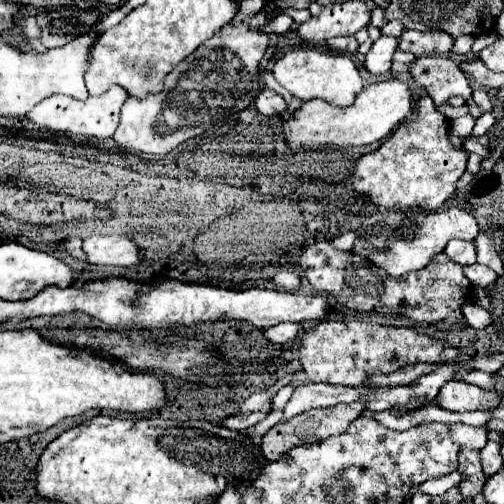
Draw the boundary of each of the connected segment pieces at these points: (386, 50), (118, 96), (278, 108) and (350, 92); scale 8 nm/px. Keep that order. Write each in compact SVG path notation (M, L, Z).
M380 35L380 39L372 45L372 49L366 53L366 61L364 67L372 73L372 75L384 75L390 71L392 65L392 55L398 49L398 41L396 37L386 37Z
M118 85L110 87L106 93L102 93L98 97L88 97L86 101L68 99L64 95L52 95L48 99L44 99L40 105L36 105L26 115L26 119L34 121L40 127L60 131L60 133L76 133L76 135L88 135L88 137L110 137L118 127L120 107L126 99L128 99L128 93Z
M262 89L260 95L254 99L254 105L258 109L258 113L266 115L266 117L272 117L272 115L280 115L284 109L286 109L286 103L282 99L282 95L278 95L276 91L272 89Z
M298 49L280 57L272 69L274 79L302 101L326 99L336 105L352 105L356 95L362 91L362 77L348 55L320 53L318 49Z

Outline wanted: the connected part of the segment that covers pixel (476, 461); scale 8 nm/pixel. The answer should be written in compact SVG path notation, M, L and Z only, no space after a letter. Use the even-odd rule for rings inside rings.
M464 447L464 449L460 451L460 455L458 455L458 471L460 471L460 475L462 475L460 493L464 495L464 499L472 501L474 495L482 491L484 481L486 481L478 451Z

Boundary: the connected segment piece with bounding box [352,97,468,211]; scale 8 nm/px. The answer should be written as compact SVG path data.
M420 97L418 103L414 105L414 113L394 131L394 135L390 135L380 149L358 159L352 183L358 193L370 195L370 199L380 207L396 211L420 207L424 211L432 211L438 209L456 191L456 183L466 171L466 159L468 159L466 151L454 149L448 141L448 119L440 111L436 111L432 99Z

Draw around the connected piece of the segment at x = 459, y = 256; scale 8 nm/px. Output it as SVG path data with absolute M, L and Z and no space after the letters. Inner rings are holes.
M452 239L444 253L448 255L448 259L452 259L454 263L460 265L472 265L476 259L476 251L474 251L474 243L472 241L462 241L462 239Z

